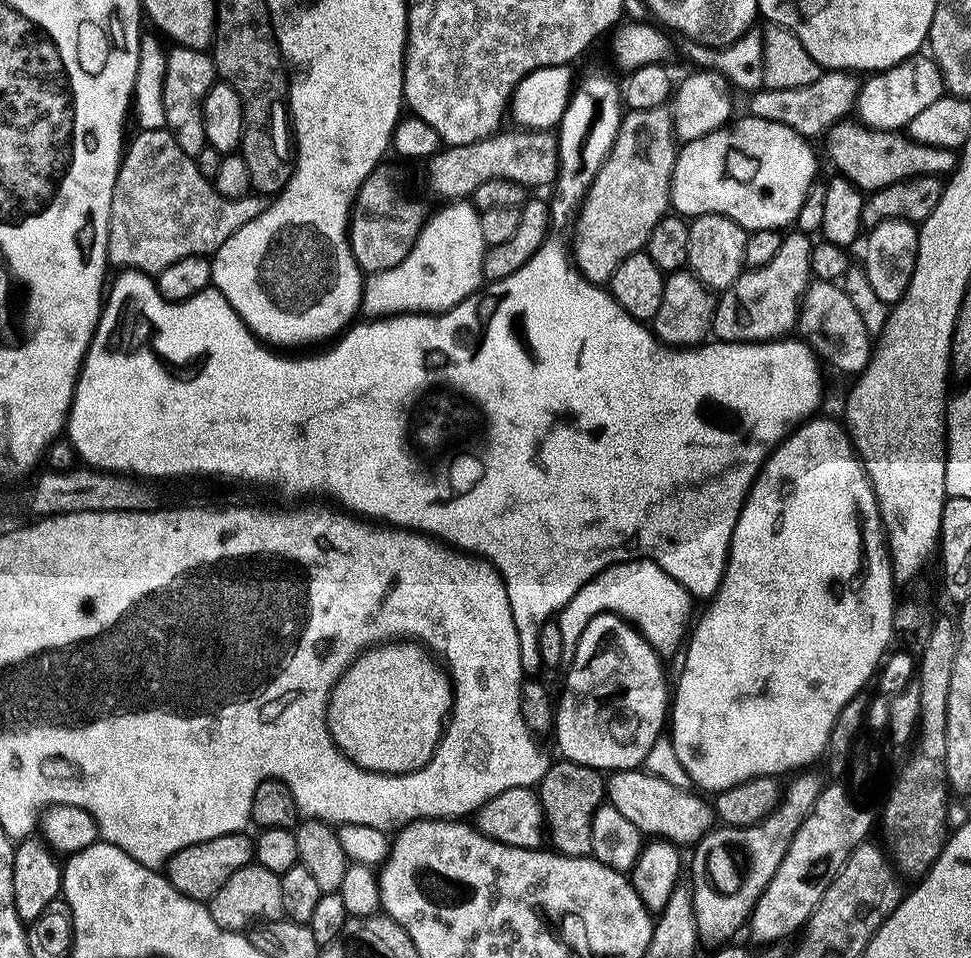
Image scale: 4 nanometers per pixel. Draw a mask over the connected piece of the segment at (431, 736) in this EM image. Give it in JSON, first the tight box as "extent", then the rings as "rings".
{"extent":[328,642,453,776],"rings":[[[385,642],[363,652],[332,691],[328,703],[328,729],[342,754],[360,768],[367,772],[381,772],[383,776],[405,776],[407,772],[424,768],[434,758],[444,737],[448,717],[452,715],[453,699],[451,676],[424,645]]]}

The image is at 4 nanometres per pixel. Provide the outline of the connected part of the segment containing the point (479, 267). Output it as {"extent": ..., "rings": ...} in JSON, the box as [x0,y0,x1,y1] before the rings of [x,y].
{"extent":[363,202,489,318],"rings":[[[452,202],[424,225],[422,234],[410,250],[410,258],[394,270],[368,276],[364,286],[363,315],[391,318],[427,314],[439,316],[466,302],[485,287],[484,256],[489,247],[482,238],[481,213],[471,202]]]}

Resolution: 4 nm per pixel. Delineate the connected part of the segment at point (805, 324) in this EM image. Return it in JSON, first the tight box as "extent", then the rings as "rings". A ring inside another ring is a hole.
{"extent":[798,283,874,378],"rings":[[[813,283],[802,301],[798,332],[829,369],[837,368],[849,378],[866,371],[872,360],[874,337],[866,330],[866,322],[862,322],[854,302],[850,302],[847,291],[839,283]]]}

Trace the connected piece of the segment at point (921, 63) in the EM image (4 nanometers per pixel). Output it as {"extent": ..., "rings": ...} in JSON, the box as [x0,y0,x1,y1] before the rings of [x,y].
{"extent":[854,54,945,132],"rings":[[[917,54],[888,72],[869,75],[861,87],[854,112],[859,123],[873,128],[875,132],[900,132],[945,95],[944,79],[936,61],[931,55]]]}

